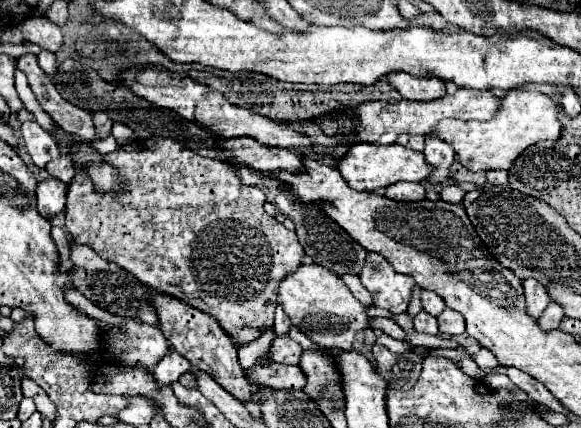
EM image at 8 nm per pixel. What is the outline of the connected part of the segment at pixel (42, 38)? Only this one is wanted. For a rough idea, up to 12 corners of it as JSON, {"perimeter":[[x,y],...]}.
{"perimeter":[[47,17],[23,23],[23,39],[57,53],[63,33]]}

